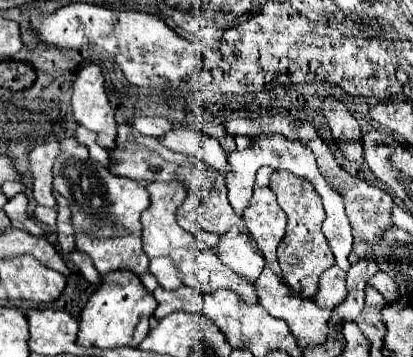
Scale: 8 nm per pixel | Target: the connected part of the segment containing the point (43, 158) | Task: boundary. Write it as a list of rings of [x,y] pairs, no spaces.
[[[46,142],[30,152],[30,172],[34,176],[34,198],[40,206],[56,208],[54,188],[52,188],[52,166],[60,154],[60,142]]]

